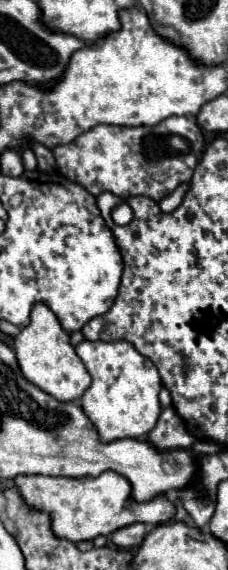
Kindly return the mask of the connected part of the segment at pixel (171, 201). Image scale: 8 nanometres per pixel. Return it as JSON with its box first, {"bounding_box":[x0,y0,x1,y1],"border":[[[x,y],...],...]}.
{"bounding_box":[160,183,190,213],"border":[[[182,183],[182,185],[178,185],[178,187],[174,189],[174,193],[170,193],[168,197],[164,197],[164,199],[160,201],[162,211],[166,211],[166,213],[174,211],[174,209],[182,203],[182,199],[184,199],[184,195],[186,195],[188,189],[190,189],[190,183]]]}

